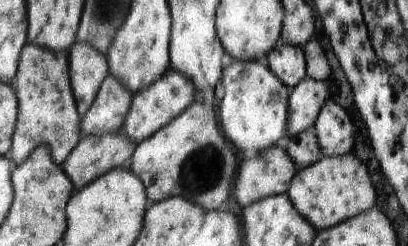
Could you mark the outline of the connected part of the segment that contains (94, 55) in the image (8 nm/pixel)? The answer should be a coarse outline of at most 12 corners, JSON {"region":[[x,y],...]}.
{"region":[[87,43],[69,49],[69,76],[80,117],[109,74]]}

